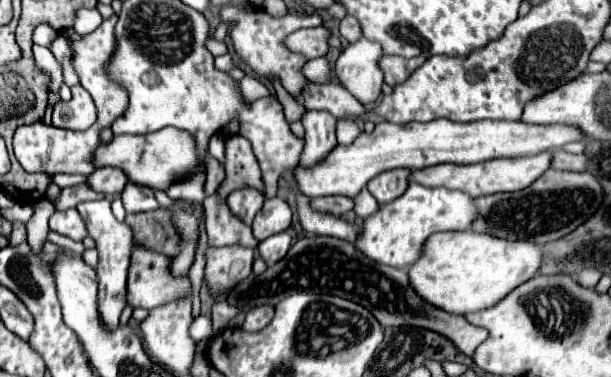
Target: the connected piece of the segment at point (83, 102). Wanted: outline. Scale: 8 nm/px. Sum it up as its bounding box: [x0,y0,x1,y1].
[52,86,96,130]

